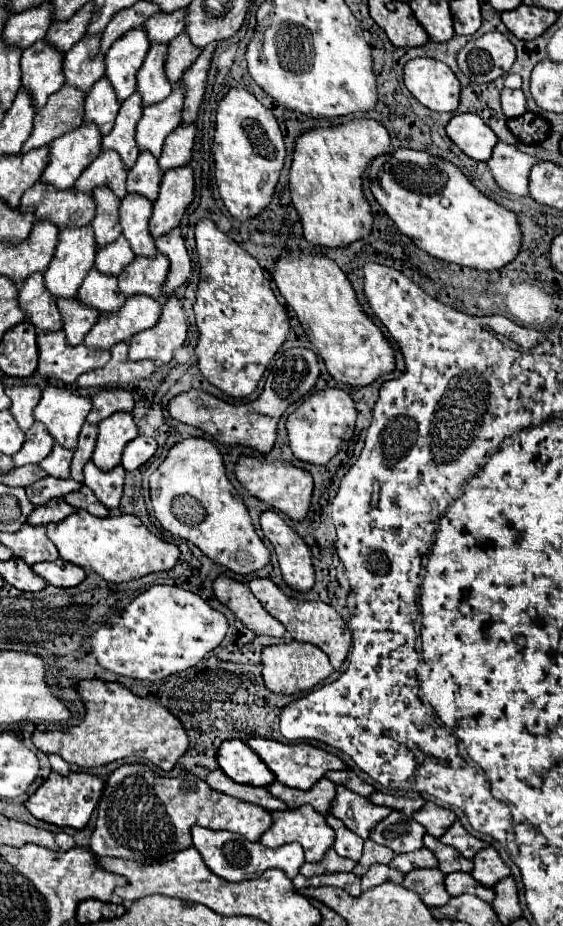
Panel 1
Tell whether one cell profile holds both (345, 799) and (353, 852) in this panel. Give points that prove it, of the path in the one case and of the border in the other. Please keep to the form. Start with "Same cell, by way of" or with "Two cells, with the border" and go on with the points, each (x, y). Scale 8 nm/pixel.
Two cells, with the border (328, 814), (339, 818), (339, 821), (342, 821), (348, 830), (364, 839)

